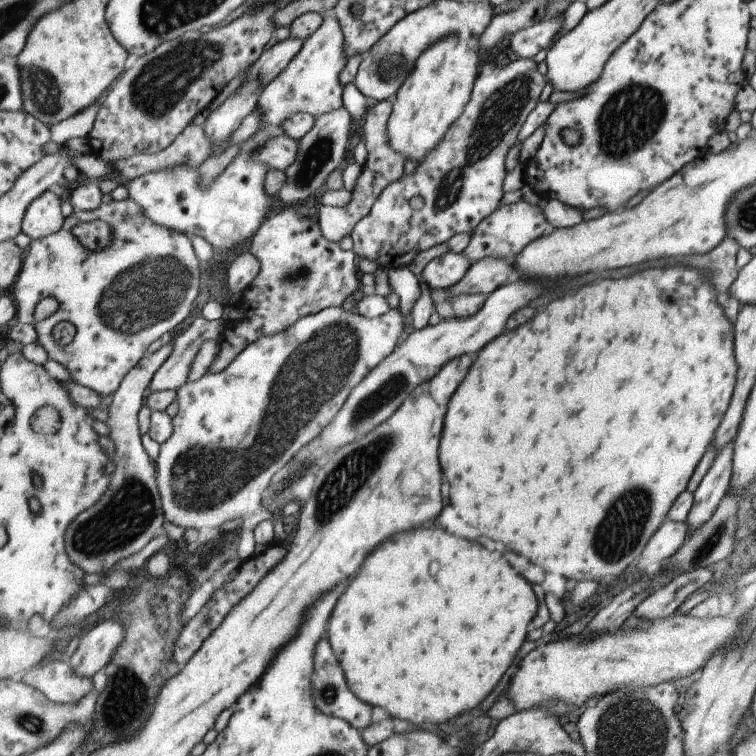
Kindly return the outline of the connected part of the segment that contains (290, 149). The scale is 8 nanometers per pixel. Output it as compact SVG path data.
M281 135L271 139L265 147L259 147L254 160L266 164L269 169L284 171L293 161L296 161L299 147L299 142L294 138Z

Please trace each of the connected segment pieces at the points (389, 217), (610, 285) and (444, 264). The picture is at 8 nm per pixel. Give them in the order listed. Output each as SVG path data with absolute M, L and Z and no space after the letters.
M521 58L515 59L513 62L510 62L508 65L502 66L500 68L494 67L491 71L484 71L478 75L474 86L474 92L469 103L467 103L466 110L463 111L463 114L459 116L457 122L451 126L450 130L446 132L445 139L442 140L442 143L438 146L437 150L431 151L430 155L426 156L426 159L423 159L417 164L416 169L412 173L404 175L402 179L396 180L394 183L391 183L385 191L379 195L378 202L371 209L369 215L367 215L352 232L351 237L353 238L353 250L355 254L360 258L368 258L369 260L375 261L381 268L390 270L393 267L407 267L410 262L413 262L417 258L419 252L425 252L437 244L443 244L443 242L448 242L450 238L458 235L459 233L473 233L474 230L493 212L497 211L501 205L501 200L505 196L506 190L504 189L504 184L506 176L508 175L507 166L505 166L505 160L507 160L507 154L509 150L517 144L519 140L519 134L529 118L529 112L533 112L539 104L539 98L545 90L545 84L548 83L546 75L539 72L537 68L537 62L533 58Z
M665 266L665 268L645 268L639 272L633 272L631 276L625 278L603 278L597 280L593 284L587 284L583 288L577 288L575 292L569 292L561 298L555 298L547 310L539 312L539 316L535 316L535 320L531 320L531 324L523 324L523 328L511 330L503 336L499 336L499 340L492 340L487 348L483 348L477 355L477 362L474 362L475 368L471 367L471 372L467 376L467 380L459 386L459 392L455 392L453 400L450 400L449 414L447 414L447 428L443 432L443 444L441 444L441 464L443 464L443 472L447 474L447 480L451 482L451 504L457 508L459 516L471 516L469 522L473 526L479 528L481 534L489 534L489 538L501 540L503 544L511 546L515 552L523 554L525 558L529 558L533 564L545 568L547 572L559 572L565 578L577 578L581 581L600 581L602 584L616 578L639 556L641 550L650 540L650 536L658 530L659 526L665 522L666 514L671 504L680 492L685 492L687 488L691 488L691 476L695 476L695 466L706 448L712 444L715 430L719 426L720 420L728 407L730 396L736 379L736 360L733 354L733 332L731 332L731 322L723 316L721 306L715 302L715 291L712 284L705 282L701 272L693 266L683 266L681 270L675 266Z
M449 250L447 254L429 261L420 278L430 289L448 290L467 274L471 264L465 252L454 253Z

